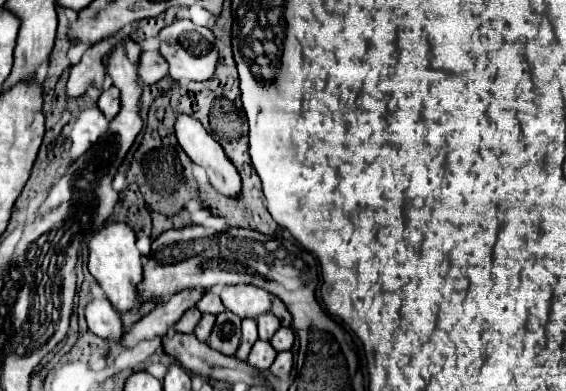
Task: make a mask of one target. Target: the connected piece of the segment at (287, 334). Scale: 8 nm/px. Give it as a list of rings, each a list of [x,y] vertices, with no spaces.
[[[281,326],[269,342],[271,342],[271,346],[273,346],[277,352],[281,352],[281,350],[291,350],[293,340],[295,340],[293,330],[291,330],[291,328],[283,328],[283,326]]]

